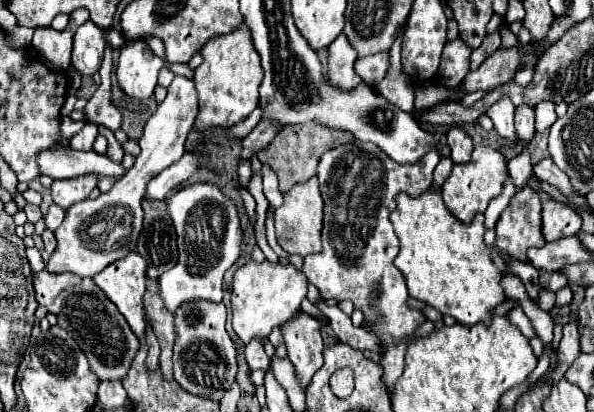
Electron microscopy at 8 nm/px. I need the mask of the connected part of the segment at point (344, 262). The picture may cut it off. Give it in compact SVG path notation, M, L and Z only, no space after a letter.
M353 143L331 149L319 161L317 179L325 201L323 251L305 257L303 273L309 283L319 289L321 297L353 301L353 305L365 313L377 337L403 339L413 335L417 325L425 321L419 309L409 309L405 305L409 291L405 277L393 265L399 253L399 241L389 215L395 209L395 197L399 193L419 197L431 187L433 169L439 159L439 151L431 149L429 155L421 157L417 163L401 165L381 153L377 145L365 149Z

